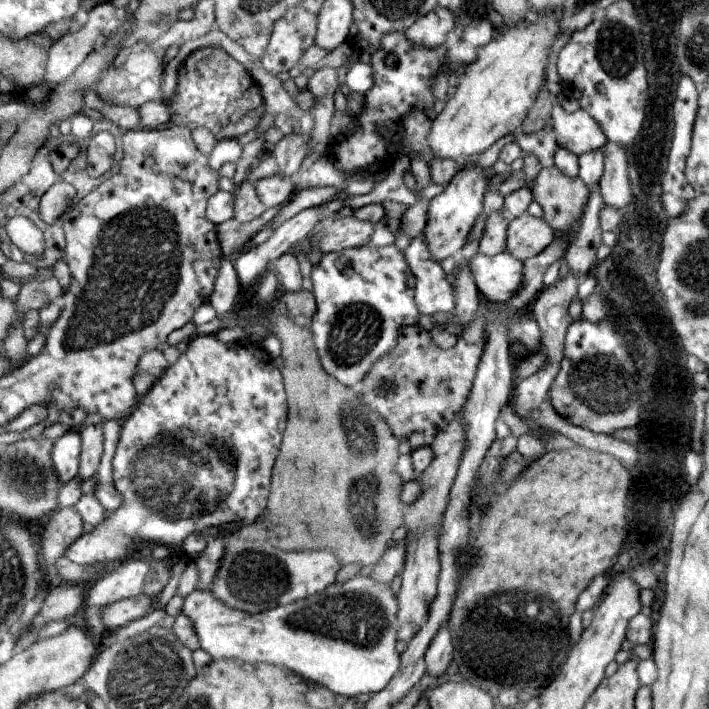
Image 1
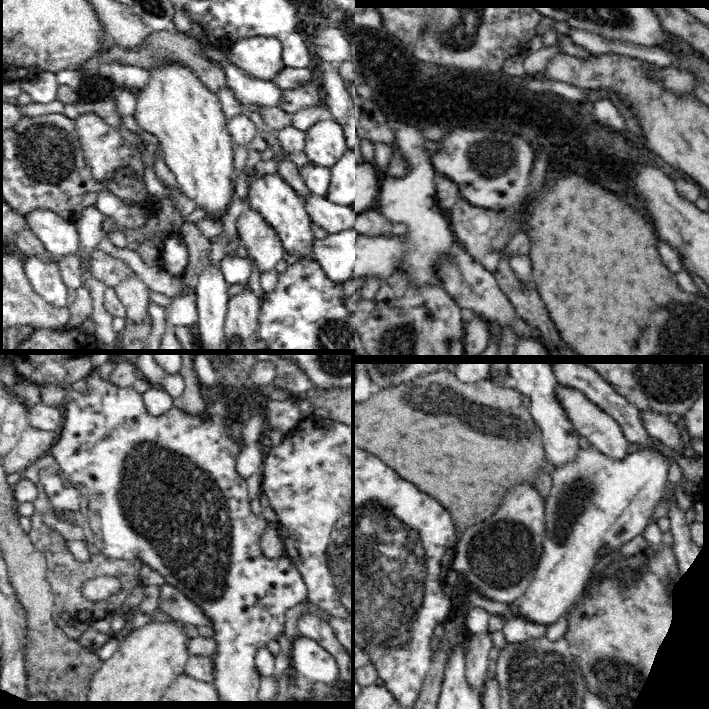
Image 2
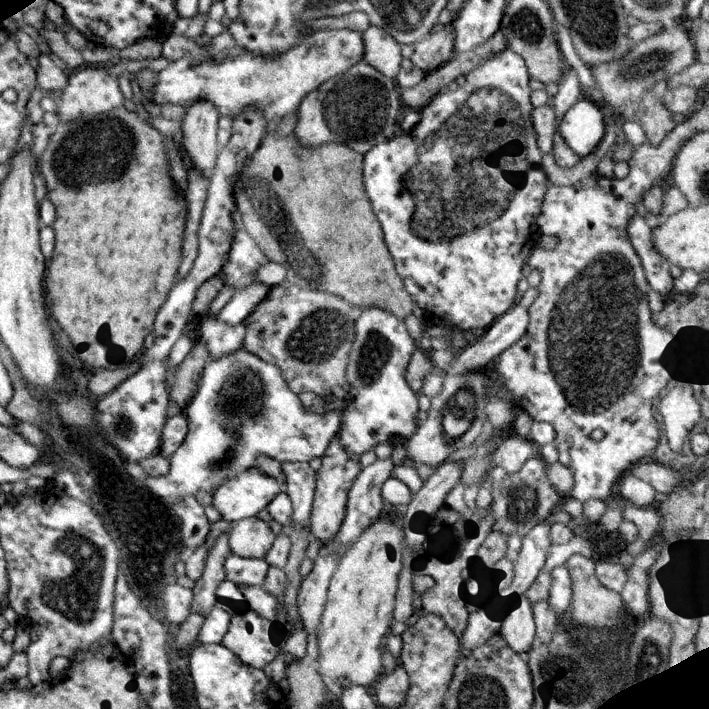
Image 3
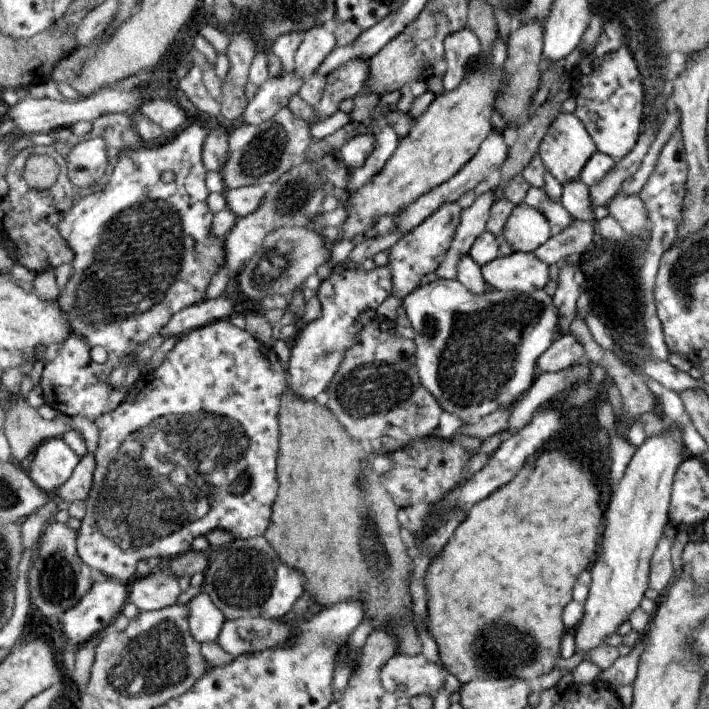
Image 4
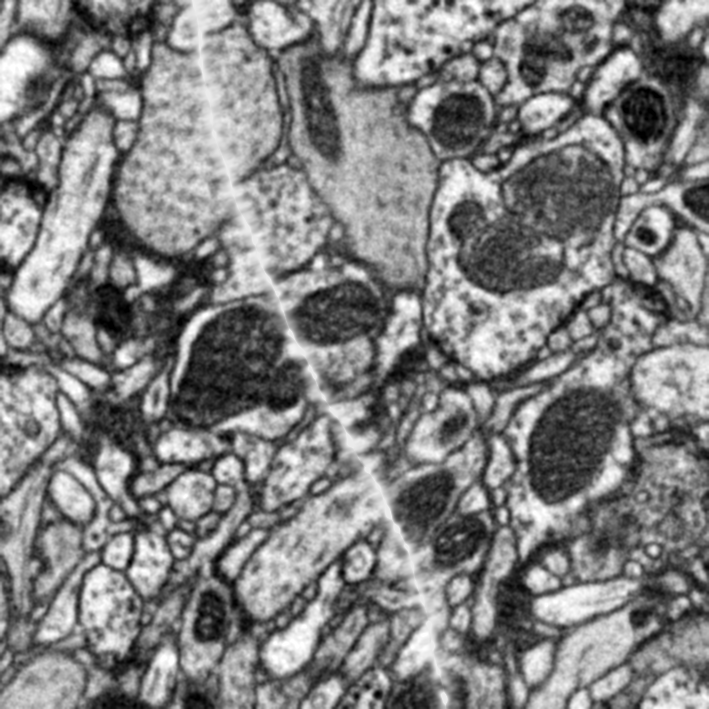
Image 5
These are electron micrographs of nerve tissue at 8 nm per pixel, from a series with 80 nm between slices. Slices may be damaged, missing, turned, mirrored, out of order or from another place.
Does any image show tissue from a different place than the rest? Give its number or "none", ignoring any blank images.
none

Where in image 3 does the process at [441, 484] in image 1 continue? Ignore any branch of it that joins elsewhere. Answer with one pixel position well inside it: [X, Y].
[198, 129]

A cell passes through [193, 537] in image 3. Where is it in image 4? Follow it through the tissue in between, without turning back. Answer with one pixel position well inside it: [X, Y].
[568, 288]

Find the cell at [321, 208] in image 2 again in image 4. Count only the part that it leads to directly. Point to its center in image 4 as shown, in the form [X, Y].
[472, 221]

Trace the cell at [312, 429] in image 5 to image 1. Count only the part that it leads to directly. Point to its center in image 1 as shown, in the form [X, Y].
[452, 214]

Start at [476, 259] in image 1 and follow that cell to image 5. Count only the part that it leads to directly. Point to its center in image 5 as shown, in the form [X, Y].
[183, 445]

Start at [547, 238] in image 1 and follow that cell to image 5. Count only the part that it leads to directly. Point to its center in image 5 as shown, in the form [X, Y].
[192, 494]

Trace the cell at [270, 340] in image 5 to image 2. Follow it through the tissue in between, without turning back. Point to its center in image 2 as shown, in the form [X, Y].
[411, 201]

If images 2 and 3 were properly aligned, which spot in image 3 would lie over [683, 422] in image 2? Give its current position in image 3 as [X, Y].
[129, 100]

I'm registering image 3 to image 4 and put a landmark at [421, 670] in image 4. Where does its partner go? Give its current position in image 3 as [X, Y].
[160, 97]

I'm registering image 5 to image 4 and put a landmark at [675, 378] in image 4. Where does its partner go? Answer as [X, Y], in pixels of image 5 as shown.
[36, 345]

